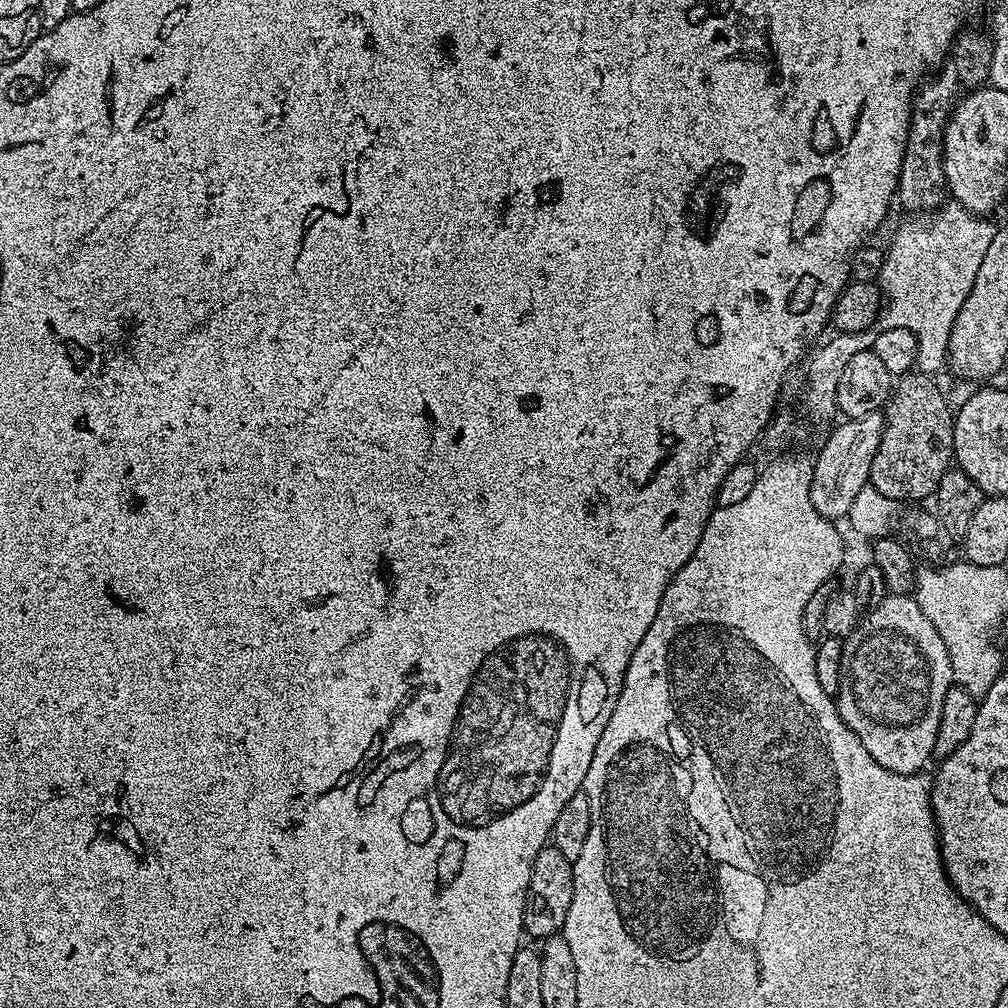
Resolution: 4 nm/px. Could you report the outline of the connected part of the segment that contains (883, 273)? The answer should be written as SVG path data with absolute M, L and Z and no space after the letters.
M945 202L940 205L934 212L926 212L923 214L912 214L904 220L896 228L896 233L892 236L892 241L886 245L884 259L879 261L880 277L878 283L882 289L882 296L886 303L883 305L882 311L878 317L878 324L881 329L886 328L905 328L910 330L918 338L918 358L916 359L916 368L924 374L936 374L936 371L942 369L948 362L948 347L950 346L950 332L954 330L954 324L958 318L958 312L962 310L962 306L966 302L966 298L970 294L970 290L974 286L974 278L978 278L978 269L982 266L982 258L986 258L986 249L990 246L990 242L994 238L997 225L991 224L991 219L976 216L973 212L968 212L962 205L955 202Z

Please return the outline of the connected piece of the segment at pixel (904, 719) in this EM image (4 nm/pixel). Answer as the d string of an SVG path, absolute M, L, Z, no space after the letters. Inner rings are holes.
M889 594L885 596L884 601L877 608L867 609L863 613L862 619L844 640L842 682L840 683L840 693L834 699L842 722L846 722L846 726L850 730L854 730L854 734L858 734L862 746L866 746L870 758L874 758L874 762L878 762L878 766L886 766L886 770L890 770L894 774L914 774L925 767L923 764L927 760L931 761L933 759L932 751L934 750L934 742L938 738L938 726L942 722L942 710L946 702L946 690L950 690L953 687L954 681L952 678L952 666L950 664L950 650L946 646L946 642L942 640L942 634L938 634L938 630L934 628L934 622L931 615L926 611L925 605L923 608L916 601L916 598L912 596L894 596Z

